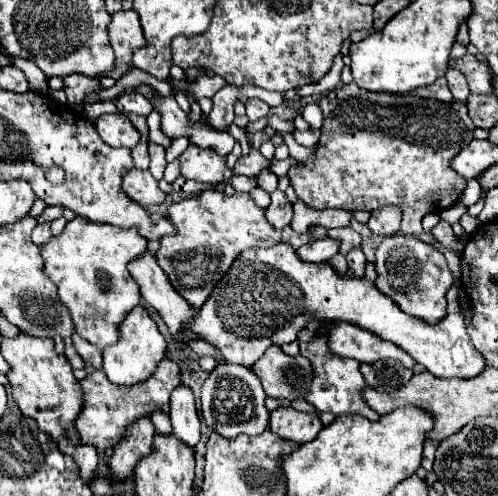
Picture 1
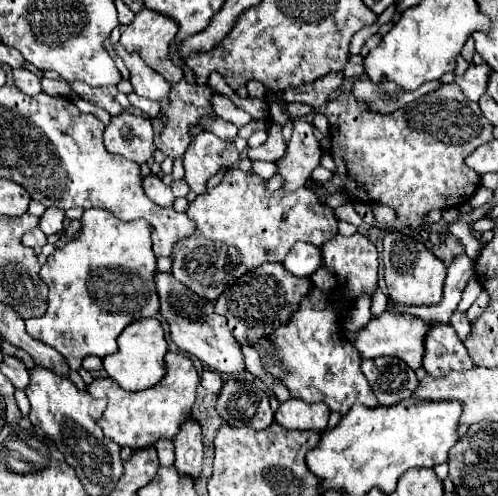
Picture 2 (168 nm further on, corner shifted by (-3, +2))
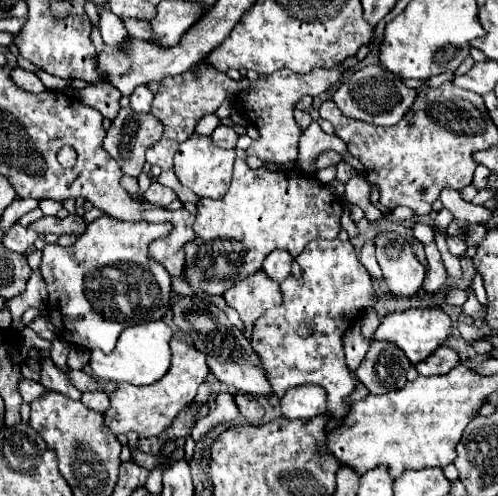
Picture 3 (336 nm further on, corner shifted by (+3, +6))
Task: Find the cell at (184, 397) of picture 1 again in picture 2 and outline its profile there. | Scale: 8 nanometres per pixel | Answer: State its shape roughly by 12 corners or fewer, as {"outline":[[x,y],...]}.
{"outline":[[190,416],[174,436],[176,468],[198,478],[202,428]]}

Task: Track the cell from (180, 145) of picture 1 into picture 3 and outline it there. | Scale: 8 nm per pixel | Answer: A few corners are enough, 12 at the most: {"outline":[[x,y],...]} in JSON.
{"outline":[[220,124],[212,140],[220,148],[236,148],[234,128]]}

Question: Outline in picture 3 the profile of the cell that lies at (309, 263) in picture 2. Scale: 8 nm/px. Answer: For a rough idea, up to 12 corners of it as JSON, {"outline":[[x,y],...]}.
{"outline":[[270,252],[262,270],[276,282],[290,276],[292,256]]}

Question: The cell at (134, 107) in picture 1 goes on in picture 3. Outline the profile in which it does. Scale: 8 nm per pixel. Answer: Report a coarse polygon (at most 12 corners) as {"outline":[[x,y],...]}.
{"outline":[[146,86],[132,92],[130,108],[150,112],[154,94]]}

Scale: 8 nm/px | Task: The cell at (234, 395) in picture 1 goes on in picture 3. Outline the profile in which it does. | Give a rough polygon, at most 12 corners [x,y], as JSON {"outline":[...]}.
{"outline":[[234,396],[250,424],[262,424],[264,406],[250,396]]}

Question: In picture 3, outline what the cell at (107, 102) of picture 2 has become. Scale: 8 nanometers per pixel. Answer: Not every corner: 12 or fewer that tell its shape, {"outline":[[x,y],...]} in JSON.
{"outline":[[88,84],[78,100],[114,120],[120,92],[112,84]]}

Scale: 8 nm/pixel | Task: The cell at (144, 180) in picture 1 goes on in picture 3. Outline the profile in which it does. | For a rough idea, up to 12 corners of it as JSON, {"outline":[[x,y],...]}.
{"outline":[[152,182],[144,200],[168,206],[176,192]]}

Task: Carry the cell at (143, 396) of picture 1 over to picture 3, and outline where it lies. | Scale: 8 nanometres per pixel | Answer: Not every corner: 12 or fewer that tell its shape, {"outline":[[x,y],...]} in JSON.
{"outline":[[172,338],[170,372],[150,388],[118,384],[104,424],[158,436],[210,374]]}

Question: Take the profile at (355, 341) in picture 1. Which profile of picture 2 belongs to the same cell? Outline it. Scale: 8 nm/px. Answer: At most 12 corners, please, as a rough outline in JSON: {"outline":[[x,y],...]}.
{"outline":[[390,312],[352,338],[362,358],[396,356],[422,366],[428,324]]}

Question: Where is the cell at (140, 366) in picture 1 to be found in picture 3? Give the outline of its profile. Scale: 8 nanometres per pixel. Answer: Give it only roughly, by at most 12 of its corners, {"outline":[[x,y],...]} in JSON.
{"outline":[[130,326],[109,354],[91,351],[94,378],[146,386],[170,368],[172,328]]}

